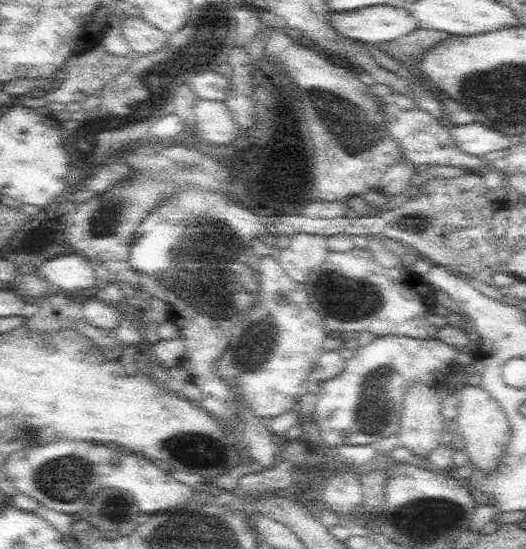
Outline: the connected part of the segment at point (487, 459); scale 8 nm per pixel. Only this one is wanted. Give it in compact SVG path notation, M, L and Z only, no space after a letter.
M462 381L458 385L458 389L461 404L455 420L457 420L465 441L466 450L464 452L473 468L484 473L492 473L499 466L499 461L503 458L510 443L509 420L499 402L493 400L489 392L481 385L473 386Z

